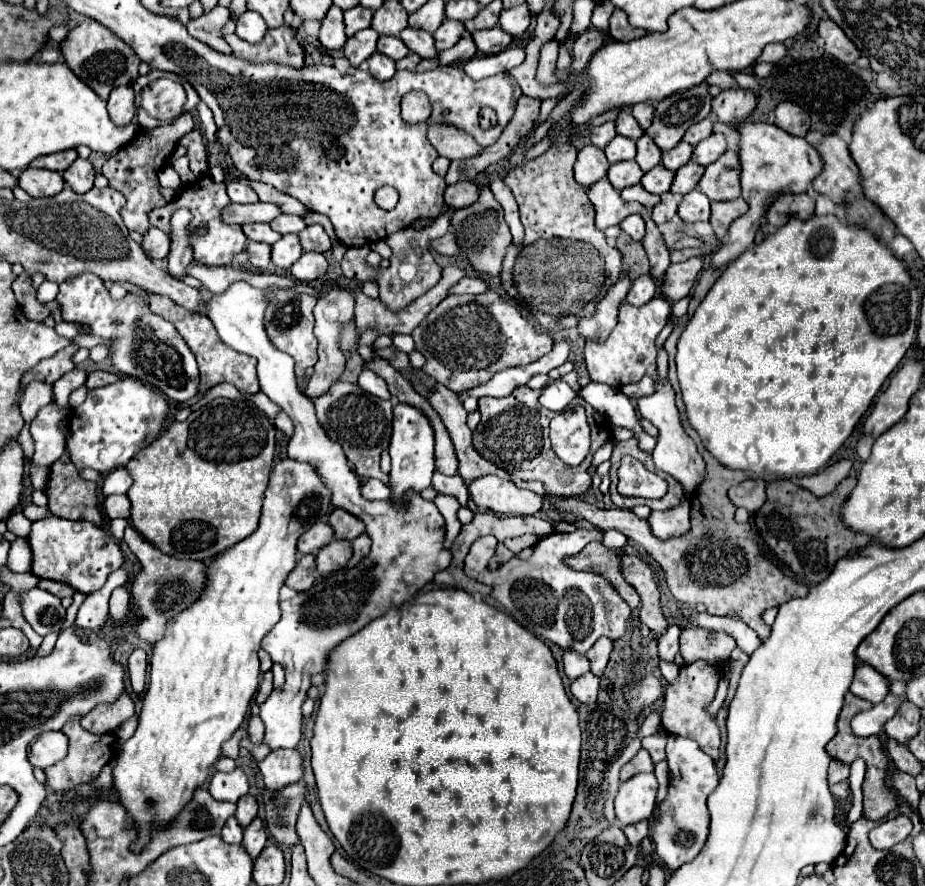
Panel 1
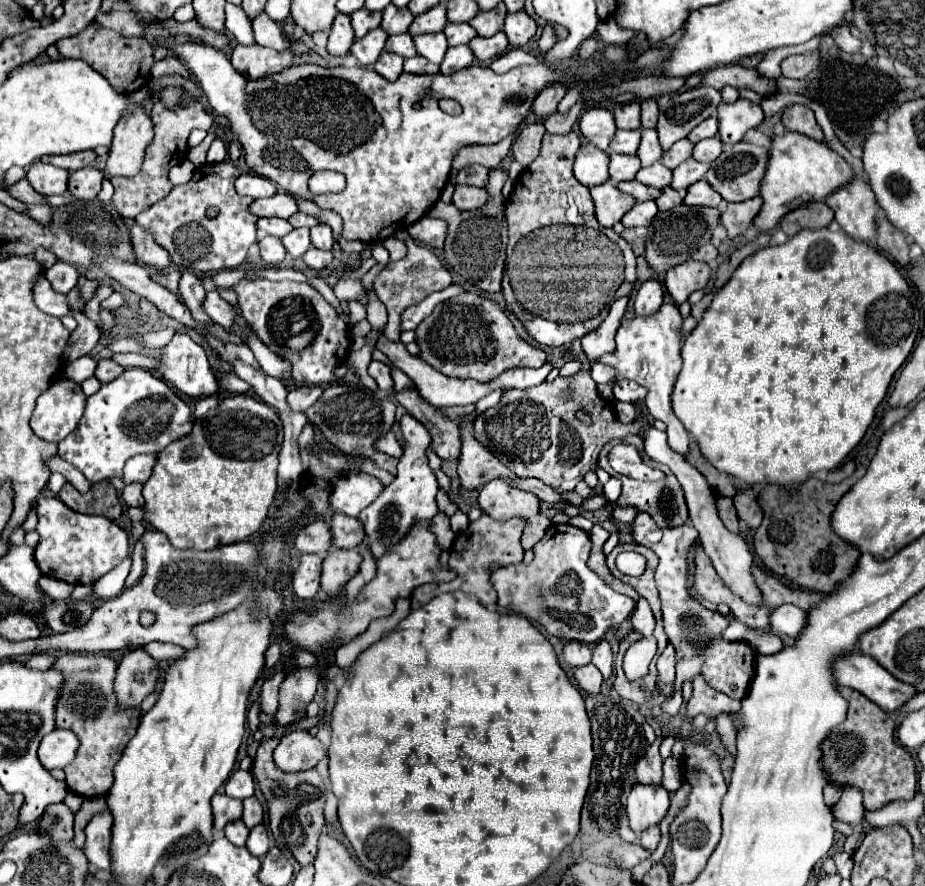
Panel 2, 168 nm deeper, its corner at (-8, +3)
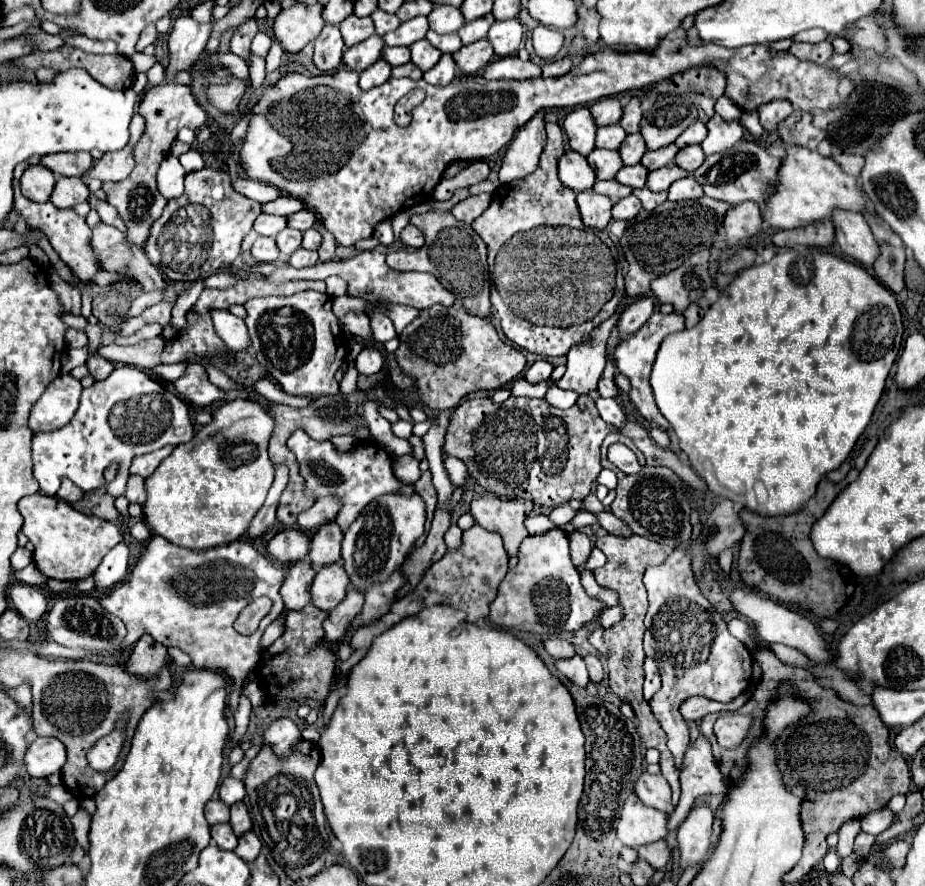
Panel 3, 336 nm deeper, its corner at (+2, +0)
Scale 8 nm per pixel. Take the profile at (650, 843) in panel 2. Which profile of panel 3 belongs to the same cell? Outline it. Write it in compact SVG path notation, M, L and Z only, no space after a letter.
M663 839L655 841L653 845L641 845L641 849L637 849L637 851L639 851L639 857L645 859L655 869L663 869L671 857L669 845Z

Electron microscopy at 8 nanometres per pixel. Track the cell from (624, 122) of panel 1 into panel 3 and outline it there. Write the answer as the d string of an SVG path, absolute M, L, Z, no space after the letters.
M609 97L609 99L601 99L601 101L593 103L589 107L589 111L591 111L595 123L599 127L603 127L603 125L615 125L615 123L619 123L623 107L621 107L621 103L615 97Z

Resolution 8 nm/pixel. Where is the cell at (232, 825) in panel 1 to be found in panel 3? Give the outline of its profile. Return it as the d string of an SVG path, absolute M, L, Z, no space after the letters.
M217 823L211 827L211 837L221 849L235 849L237 847L237 835L233 833L229 823Z

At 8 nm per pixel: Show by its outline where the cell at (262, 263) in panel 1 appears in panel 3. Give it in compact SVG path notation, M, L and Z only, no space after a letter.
M257 237L251 253L257 263L273 263L279 257L279 249L277 249L273 237Z

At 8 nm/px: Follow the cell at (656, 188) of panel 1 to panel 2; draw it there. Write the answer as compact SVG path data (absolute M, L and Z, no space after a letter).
M655 162L647 168L641 168L637 174L635 174L635 180L639 180L641 184L647 184L647 186L655 186L655 188L665 188L671 184L671 170L665 168L661 162Z

